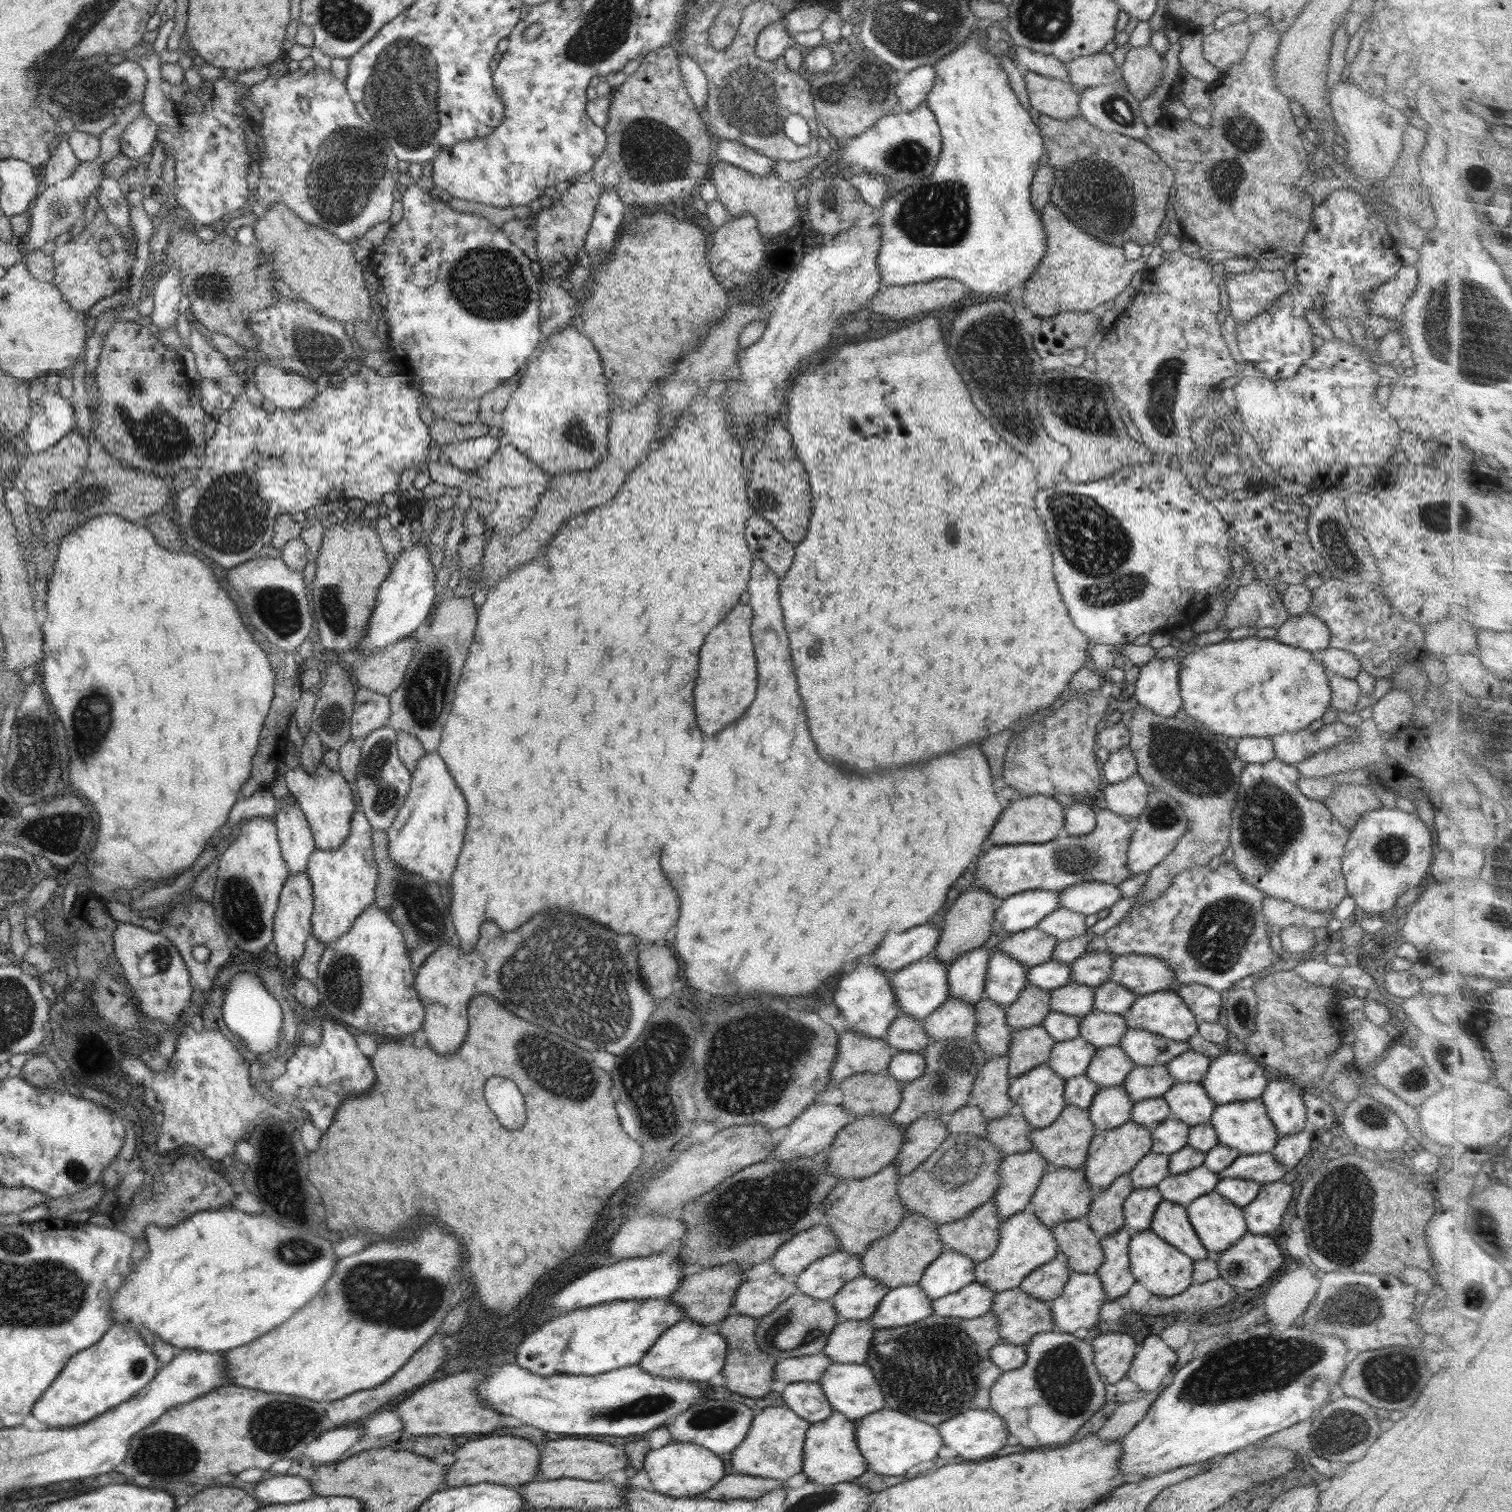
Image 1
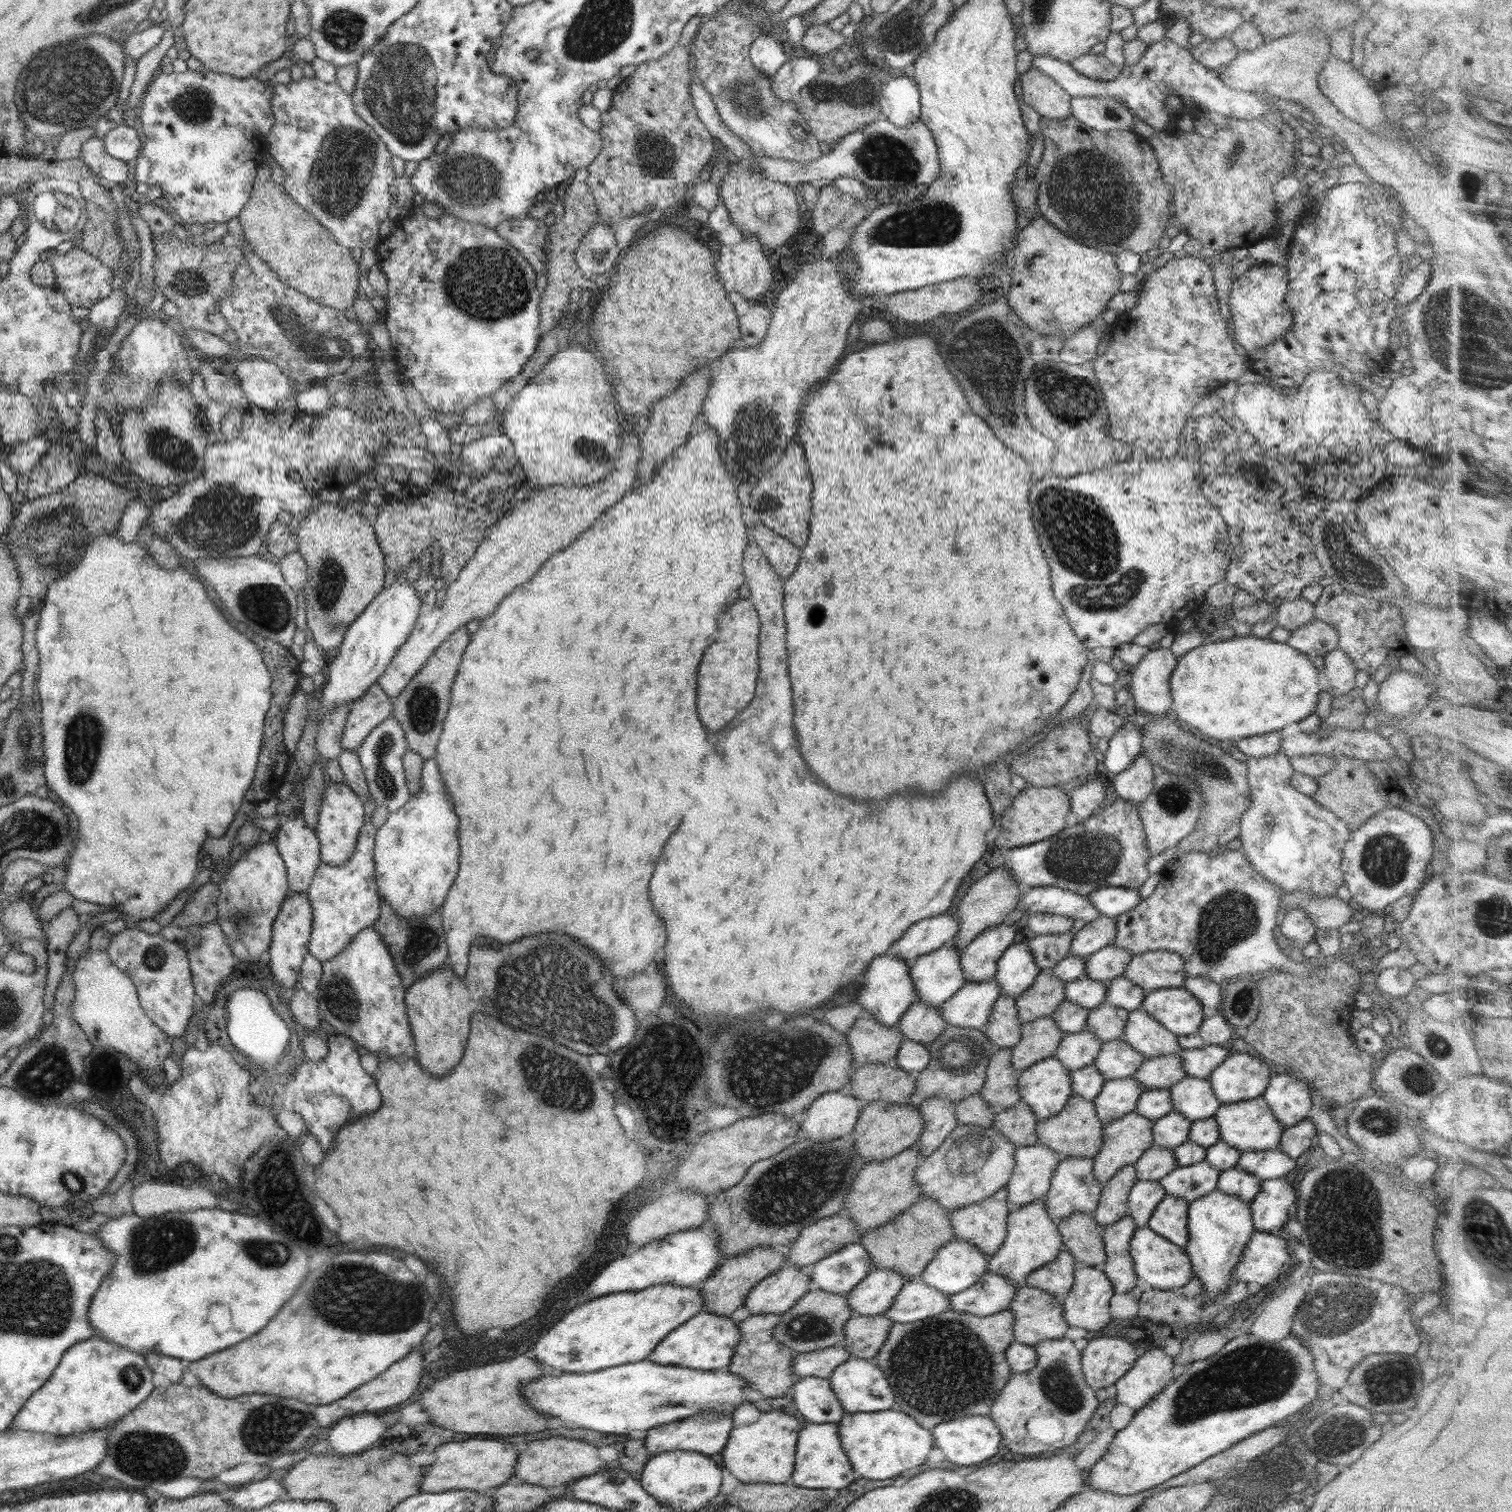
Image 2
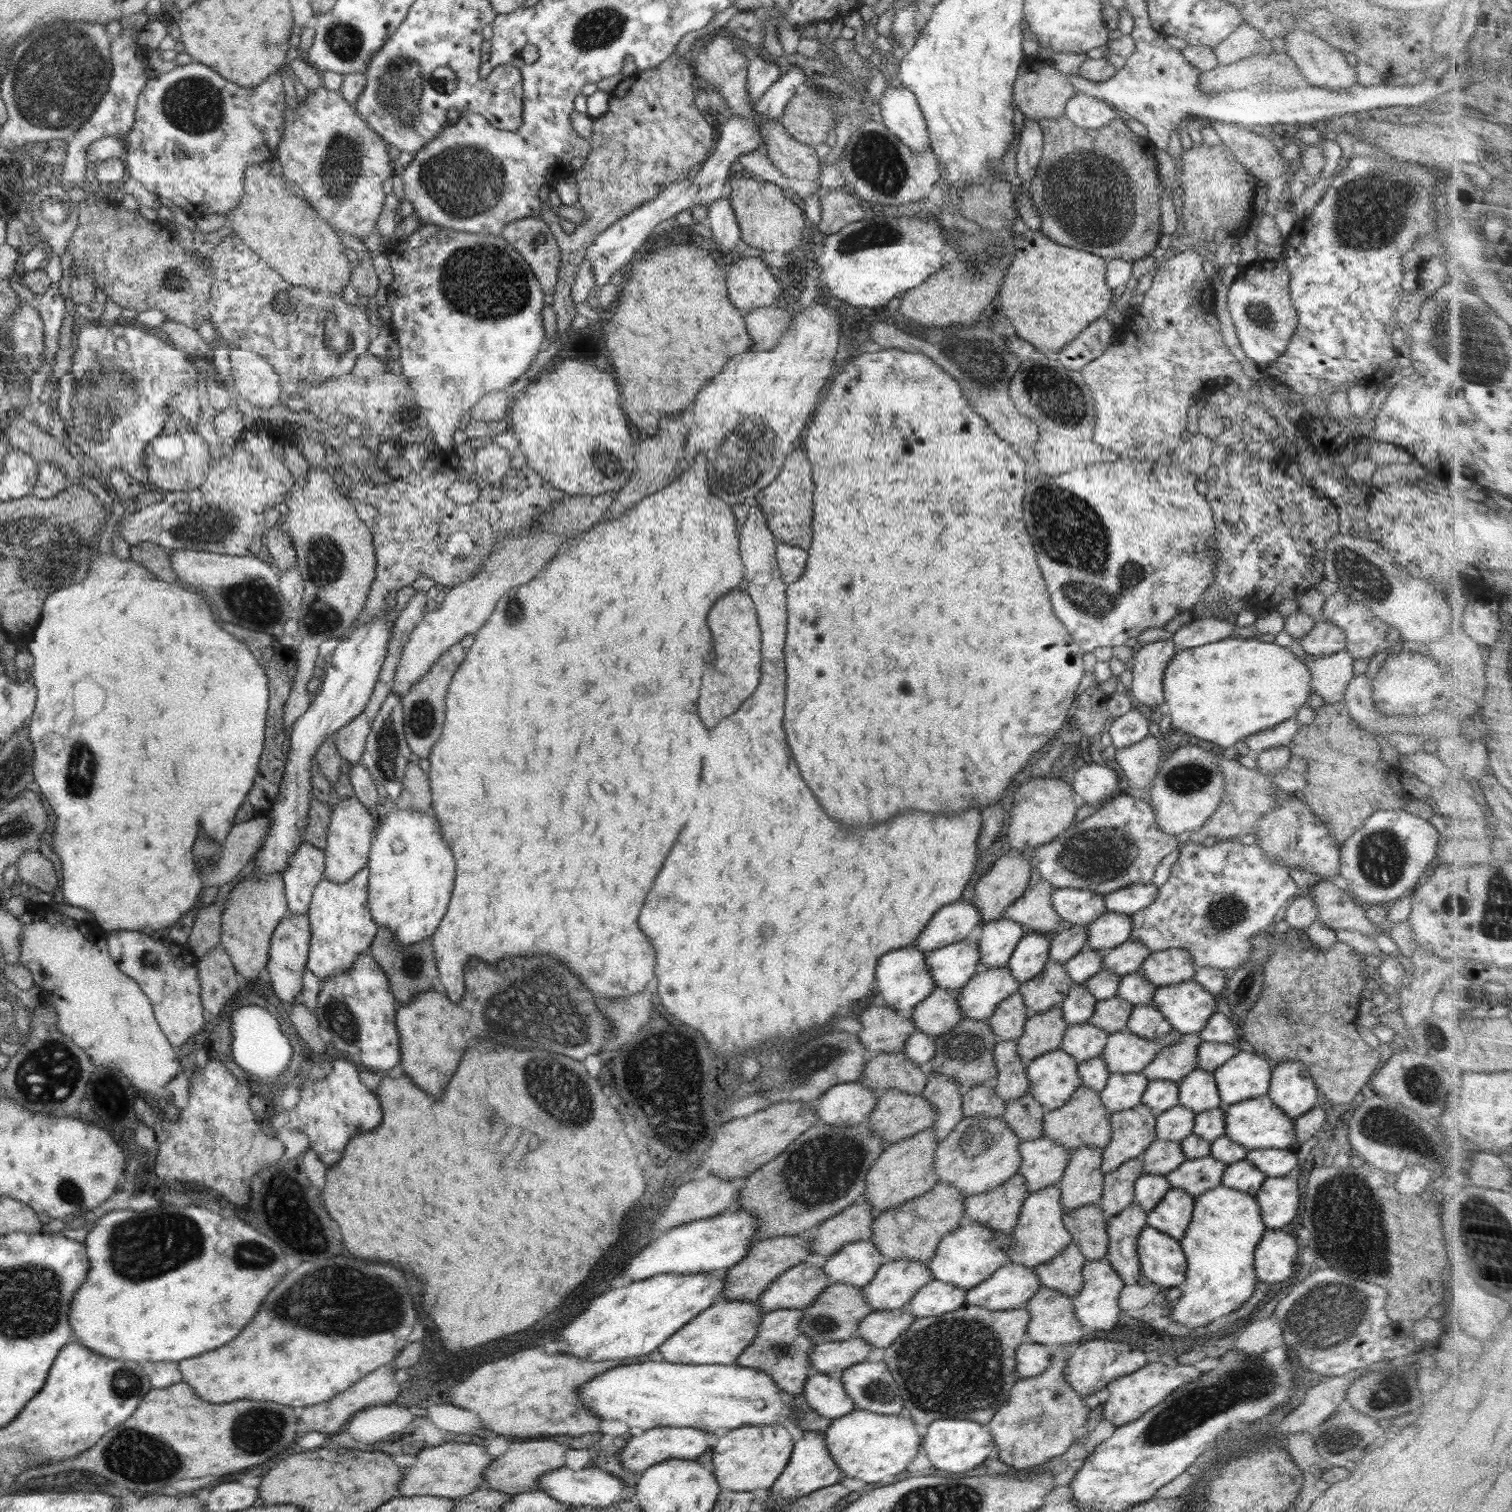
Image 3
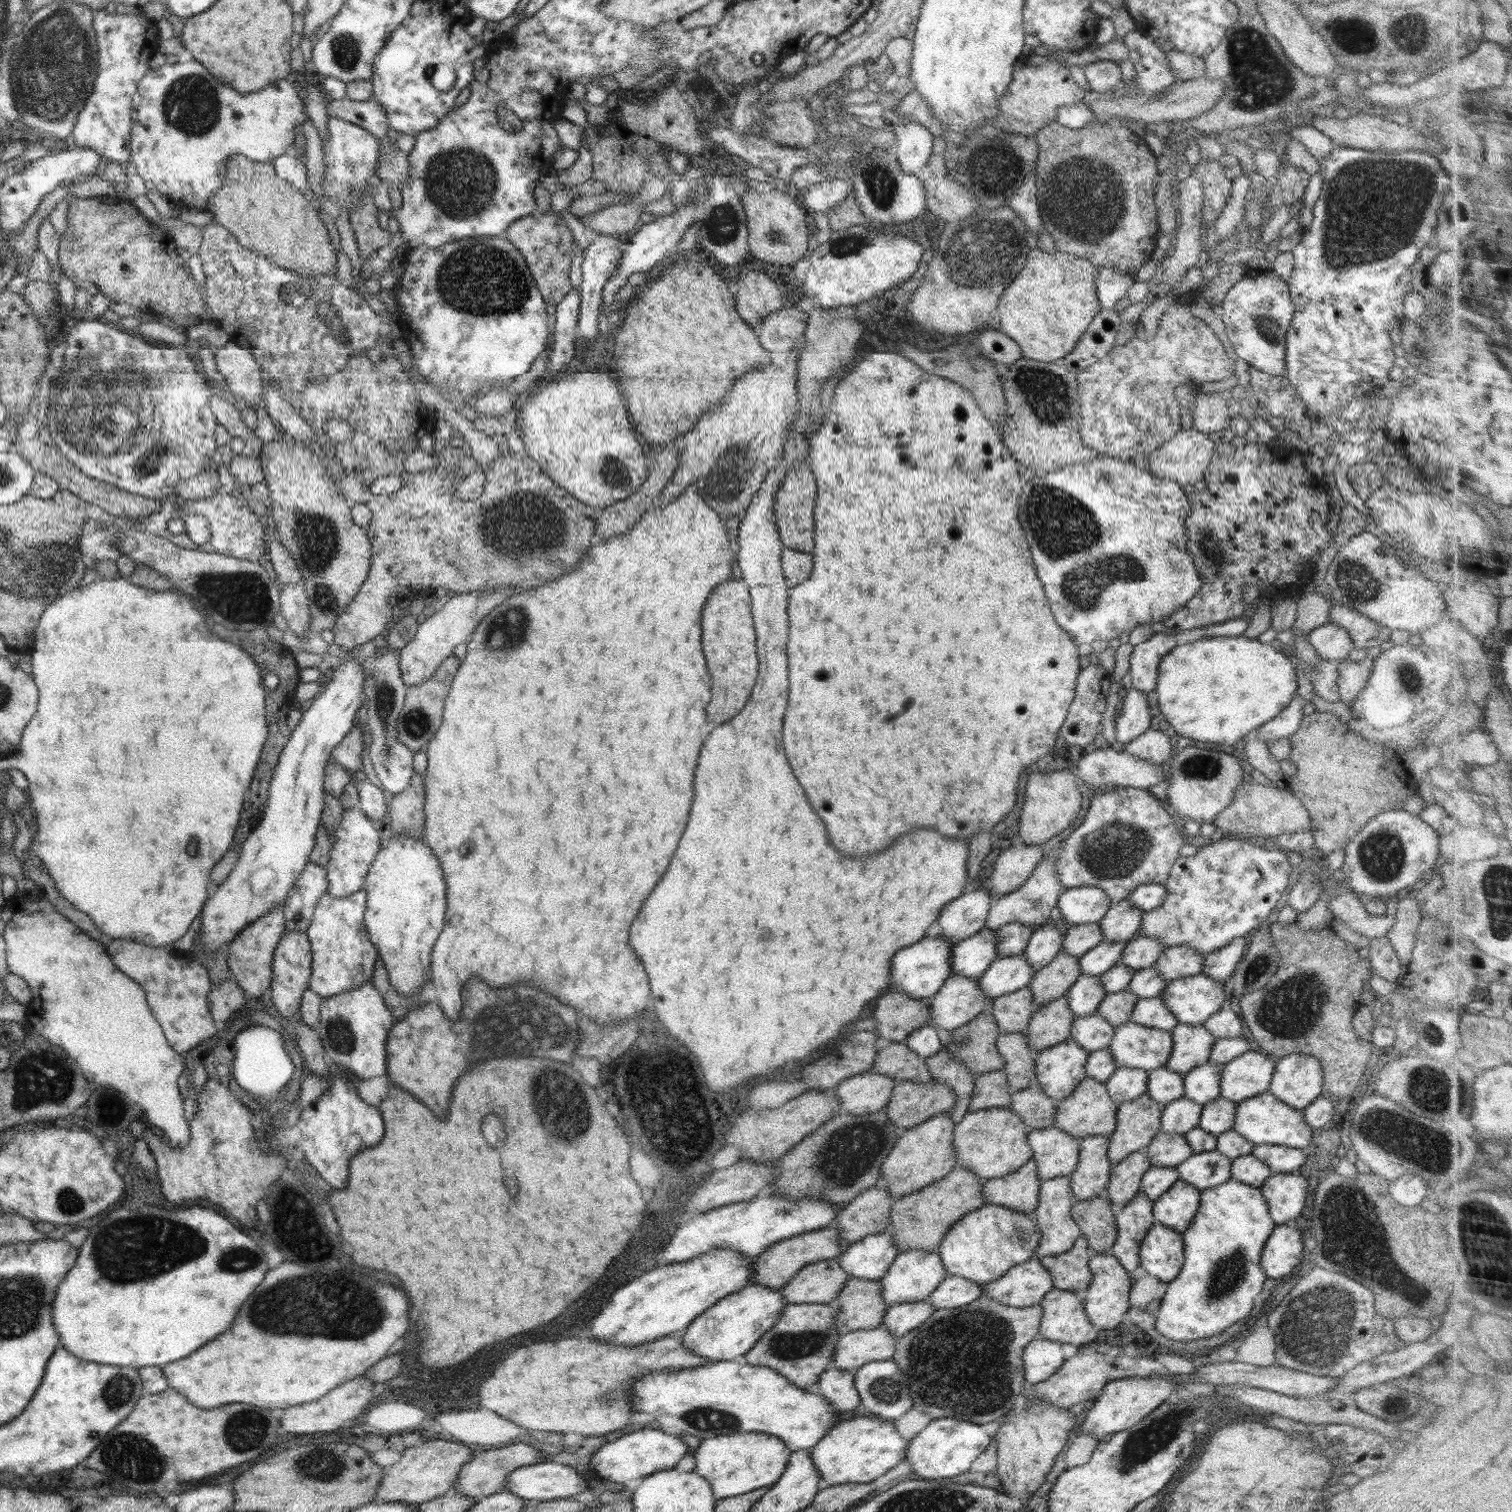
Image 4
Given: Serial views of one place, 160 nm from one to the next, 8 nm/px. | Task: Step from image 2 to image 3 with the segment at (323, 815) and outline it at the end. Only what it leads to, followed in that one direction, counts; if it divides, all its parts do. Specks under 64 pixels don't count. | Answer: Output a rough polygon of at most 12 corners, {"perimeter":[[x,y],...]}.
{"perimeter":[[335,797],[323,878],[342,884],[367,866],[379,815]]}

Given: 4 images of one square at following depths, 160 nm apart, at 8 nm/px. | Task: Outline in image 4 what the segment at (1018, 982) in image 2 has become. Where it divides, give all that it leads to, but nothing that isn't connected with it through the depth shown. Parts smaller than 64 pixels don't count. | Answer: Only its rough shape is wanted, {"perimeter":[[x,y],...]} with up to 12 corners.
{"perimeter":[[1034,927],[1023,953],[1034,972],[1062,951],[1063,931]]}

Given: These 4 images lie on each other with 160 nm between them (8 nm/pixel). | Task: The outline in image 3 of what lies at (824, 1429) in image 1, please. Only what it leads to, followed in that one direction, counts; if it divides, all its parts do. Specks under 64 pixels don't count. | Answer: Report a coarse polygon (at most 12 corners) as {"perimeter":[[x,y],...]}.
{"perimeter":[[805,1431],[769,1500],[790,1503],[842,1483],[821,1432]]}

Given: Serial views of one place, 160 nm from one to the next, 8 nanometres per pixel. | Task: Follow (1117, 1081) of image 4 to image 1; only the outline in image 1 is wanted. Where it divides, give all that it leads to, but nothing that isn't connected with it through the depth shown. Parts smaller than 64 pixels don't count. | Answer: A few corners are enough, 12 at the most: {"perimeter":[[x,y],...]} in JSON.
{"perimeter":[[1122,1085],[1097,1089],[1087,1110],[1096,1132],[1129,1121]]}

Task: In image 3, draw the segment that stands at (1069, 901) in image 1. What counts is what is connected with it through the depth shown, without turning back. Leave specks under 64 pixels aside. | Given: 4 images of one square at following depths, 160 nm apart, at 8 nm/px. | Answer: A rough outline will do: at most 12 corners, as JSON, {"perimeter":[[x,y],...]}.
{"perimeter":[[1135,884],[1104,895],[1108,911],[1130,916],[1150,906],[1159,889]]}

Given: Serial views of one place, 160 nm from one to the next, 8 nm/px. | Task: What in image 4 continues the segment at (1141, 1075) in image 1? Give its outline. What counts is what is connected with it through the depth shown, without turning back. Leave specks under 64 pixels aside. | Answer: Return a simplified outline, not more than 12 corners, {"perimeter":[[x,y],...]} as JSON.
{"perimeter":[[1177,1023],[1165,1067],[1184,1076],[1208,1063],[1216,1038]]}

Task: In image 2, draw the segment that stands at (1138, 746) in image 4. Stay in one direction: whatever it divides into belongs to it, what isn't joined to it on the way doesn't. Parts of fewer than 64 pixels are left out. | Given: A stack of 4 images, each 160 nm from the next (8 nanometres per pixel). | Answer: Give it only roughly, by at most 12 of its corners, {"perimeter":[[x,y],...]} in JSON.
{"perimeter":[[1144,753],[1113,779],[1120,800],[1134,807],[1154,786]]}

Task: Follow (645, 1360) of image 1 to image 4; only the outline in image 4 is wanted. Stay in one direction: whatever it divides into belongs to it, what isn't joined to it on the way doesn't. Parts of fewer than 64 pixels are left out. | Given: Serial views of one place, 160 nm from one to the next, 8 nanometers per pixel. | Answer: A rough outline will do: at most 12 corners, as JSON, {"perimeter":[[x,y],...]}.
{"perimeter":[[758,1283],[697,1316],[683,1345],[733,1361],[778,1322],[780,1290]]}

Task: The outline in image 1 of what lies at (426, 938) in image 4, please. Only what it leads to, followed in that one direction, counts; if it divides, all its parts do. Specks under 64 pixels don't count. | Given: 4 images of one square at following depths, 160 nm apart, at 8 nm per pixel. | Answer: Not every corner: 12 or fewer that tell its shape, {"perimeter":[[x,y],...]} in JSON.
{"perimeter":[[426,752],[387,828],[399,868],[447,887],[466,800]]}

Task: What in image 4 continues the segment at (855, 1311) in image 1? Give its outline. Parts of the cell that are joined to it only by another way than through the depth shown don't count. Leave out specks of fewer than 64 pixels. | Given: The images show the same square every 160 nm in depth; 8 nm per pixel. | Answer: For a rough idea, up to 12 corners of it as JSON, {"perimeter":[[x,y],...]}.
{"perimeter":[[900,1251],[879,1280],[888,1307],[926,1301],[947,1275],[938,1253]]}

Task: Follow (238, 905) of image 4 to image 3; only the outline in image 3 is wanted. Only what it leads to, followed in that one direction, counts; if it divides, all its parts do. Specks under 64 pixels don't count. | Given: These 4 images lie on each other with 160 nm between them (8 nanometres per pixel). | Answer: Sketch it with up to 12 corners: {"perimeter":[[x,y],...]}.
{"perimeter":[[393,625],[350,630],[296,719],[255,870],[305,840],[311,758],[364,710]]}

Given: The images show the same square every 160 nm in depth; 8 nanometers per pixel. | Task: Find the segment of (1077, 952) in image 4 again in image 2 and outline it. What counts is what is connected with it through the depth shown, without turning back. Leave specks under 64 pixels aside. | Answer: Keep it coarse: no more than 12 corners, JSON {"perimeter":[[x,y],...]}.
{"perimeter":[[1073,931],[1030,935],[1025,943],[1040,970],[1070,955]]}

